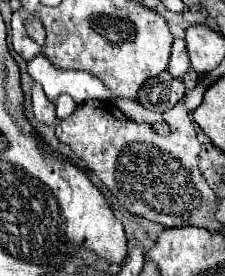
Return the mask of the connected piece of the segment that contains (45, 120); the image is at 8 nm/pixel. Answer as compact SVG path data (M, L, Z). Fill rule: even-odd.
M33 85L31 91L31 105L33 105L33 117L43 123L43 125L51 125L55 121L55 105L45 97L43 87L41 85Z

